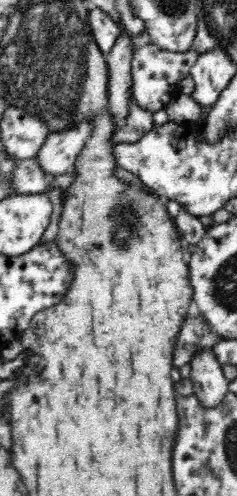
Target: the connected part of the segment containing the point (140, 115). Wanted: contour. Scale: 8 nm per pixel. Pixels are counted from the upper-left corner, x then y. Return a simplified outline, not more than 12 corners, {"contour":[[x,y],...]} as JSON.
{"contour":[[129,90],[127,116],[115,145],[135,144],[154,125],[153,113],[141,108]]}

